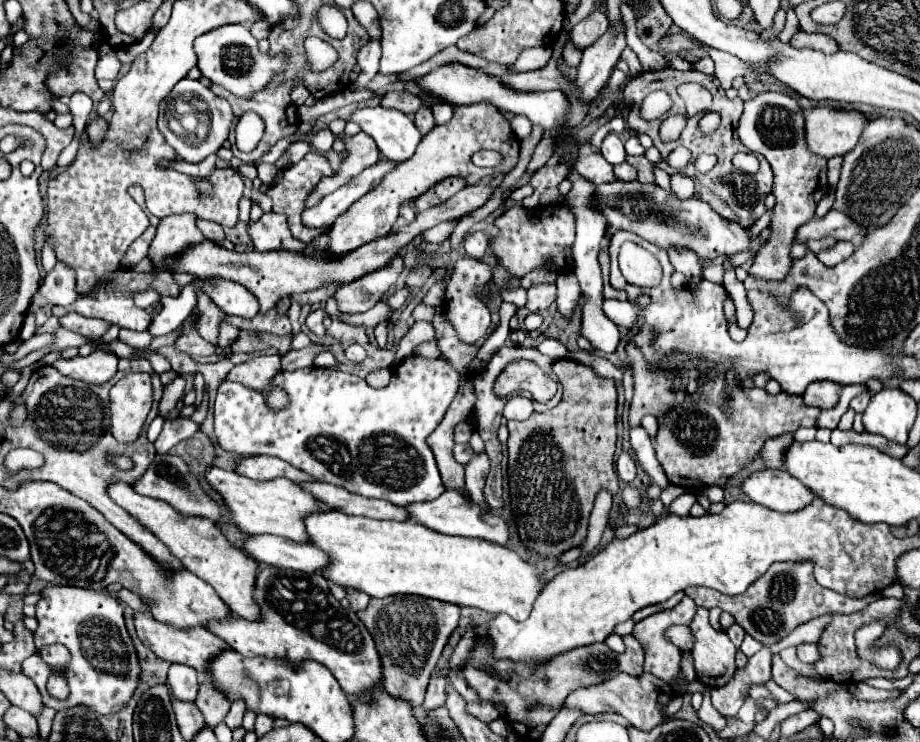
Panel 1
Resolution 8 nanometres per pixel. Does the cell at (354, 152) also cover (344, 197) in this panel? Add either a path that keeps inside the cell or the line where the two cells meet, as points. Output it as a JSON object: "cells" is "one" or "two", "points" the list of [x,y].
{"cells":"two","points":[[304,209],[314,208],[327,194],[342,188],[367,168],[378,164],[380,160]]}

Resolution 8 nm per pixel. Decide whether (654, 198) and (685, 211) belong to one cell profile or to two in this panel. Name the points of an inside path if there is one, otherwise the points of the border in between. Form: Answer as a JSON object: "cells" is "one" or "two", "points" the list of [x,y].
{"cells":"one","points":[[669,210]]}

